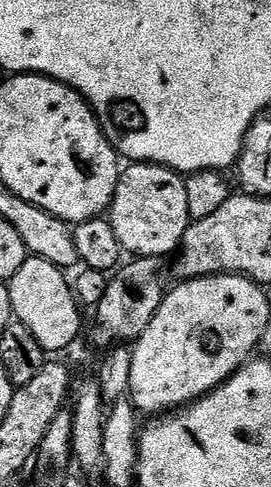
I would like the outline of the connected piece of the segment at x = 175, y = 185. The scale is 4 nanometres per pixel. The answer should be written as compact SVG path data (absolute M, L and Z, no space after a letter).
M128 163L119 173L109 221L124 253L135 258L167 258L171 251L174 253L182 245L183 235L193 222L189 214L186 179L172 168L160 164Z

